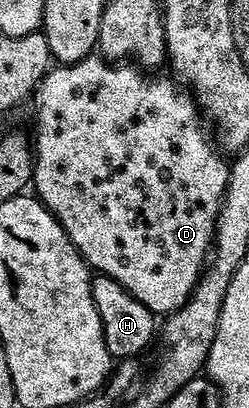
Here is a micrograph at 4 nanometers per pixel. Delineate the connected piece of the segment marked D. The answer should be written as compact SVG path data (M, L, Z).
M102 56L82 58L79 62L59 64L48 69L33 91L33 103L35 102L33 190L39 201L54 214L61 228L65 228L69 240L92 271L117 280L117 284L121 284L121 288L137 296L137 300L141 300L145 308L149 308L156 316L166 316L181 308L181 304L189 300L193 288L203 275L203 268L209 261L215 241L215 225L225 196L225 188L229 184L231 168L228 159L222 158L224 155L194 97L174 77L155 77L159 76L148 76L142 69L131 64L112 64Z

